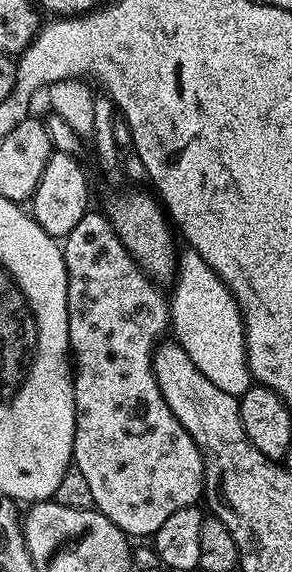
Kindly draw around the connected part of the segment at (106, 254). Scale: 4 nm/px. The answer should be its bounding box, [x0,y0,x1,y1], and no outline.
[62,212,203,538]

